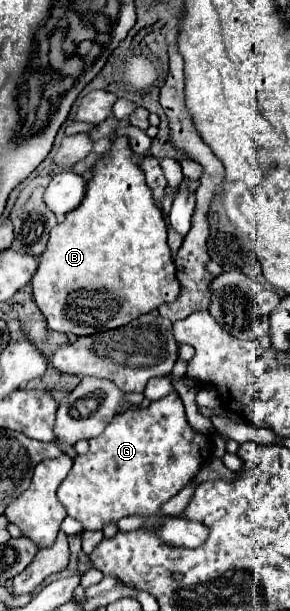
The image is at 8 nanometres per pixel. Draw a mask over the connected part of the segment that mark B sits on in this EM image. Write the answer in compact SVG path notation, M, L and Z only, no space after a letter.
M126 138L112 142L110 152L102 158L88 180L86 198L60 222L48 240L48 250L40 256L40 266L32 278L34 300L46 316L48 326L62 334L92 336L104 330L120 328L142 314L156 310L160 304L174 302L180 296L176 266L166 242L166 224L162 210L154 204L152 192L144 184L144 174L132 162L132 150Z

